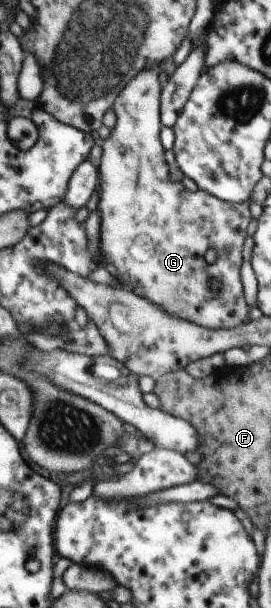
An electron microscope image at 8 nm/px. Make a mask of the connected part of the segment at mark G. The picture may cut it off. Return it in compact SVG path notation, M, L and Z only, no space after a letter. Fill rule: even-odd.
M156 68L142 70L137 73L124 87L120 94L117 95L116 101L113 103L115 113L115 125L109 131L108 137L103 141L98 141L101 146L101 156L98 161L98 202L97 210L99 217L98 239L99 255L102 259L101 264L107 267L110 275L112 275L121 285L128 290L134 291L136 295L146 298L150 303L157 305L161 310L167 314L180 318L193 324L208 328L209 330L229 330L240 326L246 315L248 315L248 307L244 303L244 295L242 295L242 285L240 285L240 277L238 277L238 269L242 263L240 257L240 247L246 235L246 225L250 223L250 215L248 215L248 203L230 203L218 199L217 196L210 195L207 191L196 190L194 193L184 189L182 182L174 182L168 179L168 166L164 161L164 149L162 149L161 141L158 141L158 129L160 129L160 121L158 121L158 97L161 97L160 83L158 83L158 76ZM212 249L215 251L215 258L212 263L206 263L204 253ZM210 280L216 280L219 283L218 289L211 290L209 286Z

